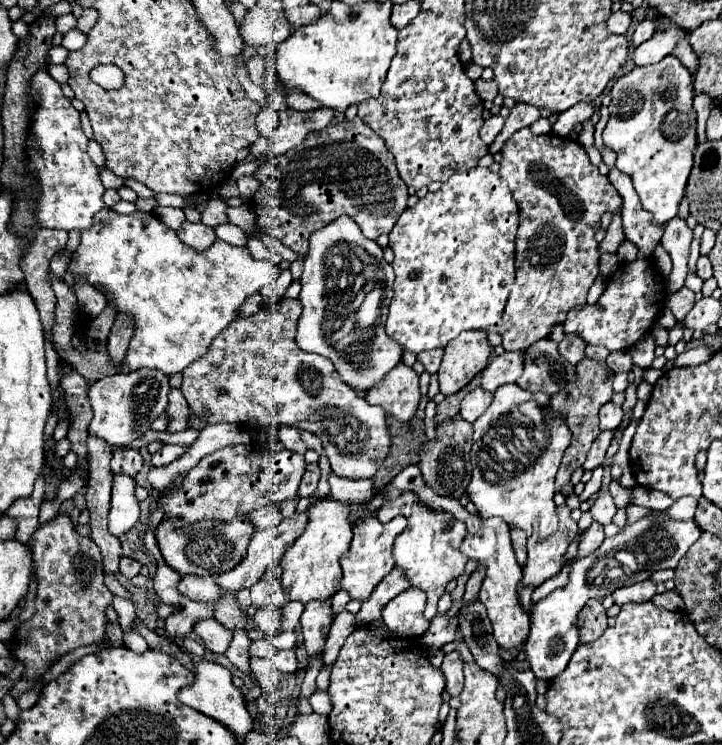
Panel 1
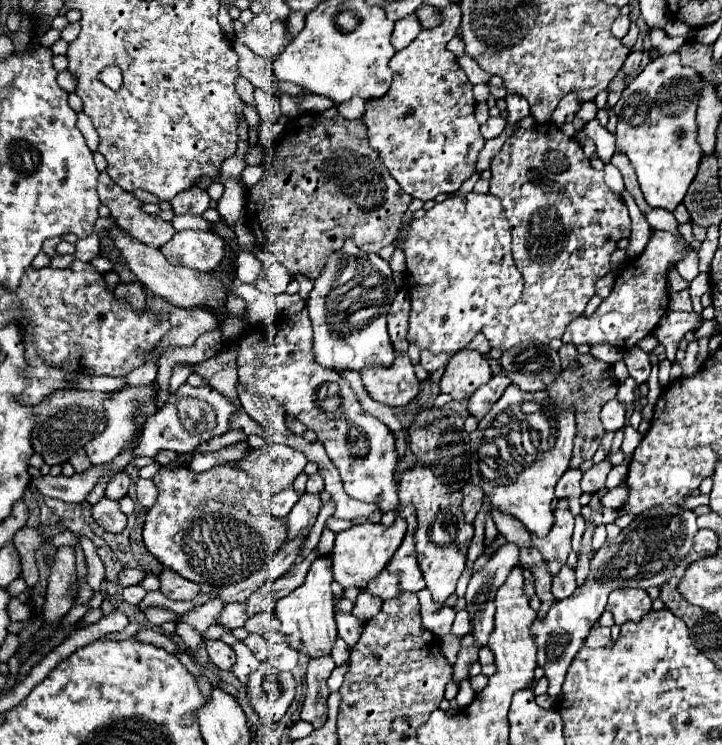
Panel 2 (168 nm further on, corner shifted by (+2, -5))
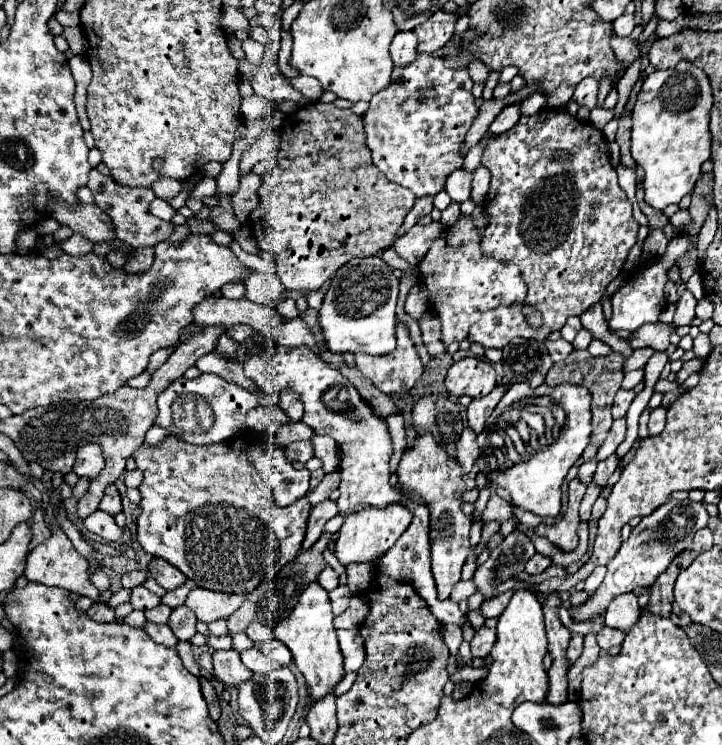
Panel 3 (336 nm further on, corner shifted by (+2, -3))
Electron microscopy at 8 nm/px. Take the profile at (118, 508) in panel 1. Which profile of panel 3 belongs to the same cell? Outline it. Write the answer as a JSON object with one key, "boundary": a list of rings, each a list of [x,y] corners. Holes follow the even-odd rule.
{"boundary":[[[103,511],[91,513],[83,523],[85,523],[85,527],[87,527],[91,533],[99,535],[99,537],[105,539],[105,541],[117,541],[117,539],[121,537],[121,533],[123,533],[123,531],[117,527],[115,519],[113,519],[111,515],[103,513]]]}

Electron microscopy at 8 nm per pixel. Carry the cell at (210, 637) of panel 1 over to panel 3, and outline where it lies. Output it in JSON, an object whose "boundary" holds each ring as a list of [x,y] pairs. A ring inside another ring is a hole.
{"boundary":[[[233,649],[213,653],[213,675],[225,683],[225,687],[239,687],[253,677],[253,673],[241,663],[239,653]]]}

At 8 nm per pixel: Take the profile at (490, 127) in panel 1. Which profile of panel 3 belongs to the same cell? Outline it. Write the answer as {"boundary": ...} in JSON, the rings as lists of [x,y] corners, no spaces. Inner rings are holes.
{"boundary":[[[509,105],[509,107],[505,107],[497,117],[495,117],[495,121],[491,123],[491,127],[489,127],[489,131],[491,133],[505,133],[505,131],[509,131],[517,121],[519,121],[519,117],[521,117],[521,109],[519,109],[519,105]]]}

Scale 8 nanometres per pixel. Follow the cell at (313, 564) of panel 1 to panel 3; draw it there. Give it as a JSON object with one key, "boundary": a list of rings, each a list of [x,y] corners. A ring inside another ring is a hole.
{"boundary":[[[311,583],[301,593],[297,607],[289,613],[289,617],[285,621],[281,621],[275,627],[275,635],[279,641],[283,641],[289,647],[297,669],[305,677],[305,685],[307,685],[313,701],[319,701],[325,695],[335,691],[339,681],[345,677],[343,655],[341,655],[341,649],[337,643],[335,627],[333,627],[331,601],[327,597],[327,591],[319,583]]]}

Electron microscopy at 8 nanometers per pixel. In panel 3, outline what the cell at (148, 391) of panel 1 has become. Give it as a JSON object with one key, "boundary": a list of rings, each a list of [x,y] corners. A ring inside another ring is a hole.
{"boundary":[[[91,443],[91,445],[77,449],[77,459],[75,459],[73,471],[77,473],[77,477],[95,479],[95,475],[101,473],[103,465],[105,465],[105,461],[103,461],[103,455],[101,455],[101,447]]]}

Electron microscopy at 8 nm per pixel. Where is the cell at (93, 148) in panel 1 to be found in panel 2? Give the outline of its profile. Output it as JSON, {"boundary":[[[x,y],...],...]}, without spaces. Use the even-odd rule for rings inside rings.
{"boundary":[[[107,171],[99,175],[97,193],[101,203],[107,205],[111,215],[117,219],[117,225],[137,241],[151,247],[161,247],[175,235],[175,229],[169,221],[143,213],[139,199],[135,199],[131,193],[125,193],[123,189],[117,189]]]}

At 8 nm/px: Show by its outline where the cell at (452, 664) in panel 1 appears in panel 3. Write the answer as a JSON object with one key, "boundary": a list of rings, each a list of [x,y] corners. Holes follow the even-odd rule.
{"boundary":[[[481,627],[475,633],[473,641],[471,641],[471,653],[473,653],[473,657],[485,657],[485,655],[489,655],[489,651],[493,649],[495,641],[497,641],[497,631]]]}

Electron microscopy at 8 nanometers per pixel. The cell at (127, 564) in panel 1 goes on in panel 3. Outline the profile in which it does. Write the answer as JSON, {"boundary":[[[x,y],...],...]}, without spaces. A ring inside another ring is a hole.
{"boundary":[[[131,571],[131,573],[123,575],[123,587],[129,587],[129,589],[139,587],[139,585],[143,585],[145,579],[147,579],[145,571]]]}

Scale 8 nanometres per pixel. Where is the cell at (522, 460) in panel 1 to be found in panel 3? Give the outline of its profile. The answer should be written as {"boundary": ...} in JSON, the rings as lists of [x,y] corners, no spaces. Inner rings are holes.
{"boundary":[[[521,382],[510,386],[509,391],[499,401],[499,405],[495,407],[495,411],[505,411],[505,407],[515,407],[521,400],[537,395],[537,393],[549,395],[553,399],[553,403],[565,411],[565,419],[561,419],[563,425],[557,429],[557,435],[553,435],[553,439],[549,439],[549,443],[545,443],[545,447],[541,447],[541,451],[533,451],[533,455],[529,455],[529,459],[521,459],[521,463],[513,463],[513,467],[509,467],[509,471],[489,471],[487,479],[497,483],[499,487],[507,489],[513,497],[515,507],[527,509],[541,517],[557,517],[561,511],[563,479],[569,473],[569,469],[573,467],[573,463],[581,457],[583,449],[589,445],[591,395],[581,385],[565,383],[565,385],[557,385],[557,387],[541,385],[537,389],[532,389],[528,383]]]}

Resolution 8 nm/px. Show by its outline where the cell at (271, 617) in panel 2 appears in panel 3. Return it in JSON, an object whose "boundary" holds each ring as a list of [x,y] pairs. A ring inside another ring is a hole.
{"boundary":[[[253,621],[253,623],[247,627],[245,633],[247,633],[247,637],[249,637],[253,643],[263,643],[263,641],[269,641],[269,639],[275,637],[269,627],[265,627],[263,623],[257,623],[257,621]]]}

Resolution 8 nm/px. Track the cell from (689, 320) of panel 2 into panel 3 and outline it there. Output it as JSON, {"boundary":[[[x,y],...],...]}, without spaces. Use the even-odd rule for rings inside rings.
{"boundary":[[[649,323],[641,327],[641,331],[635,331],[627,341],[631,349],[651,347],[653,351],[665,351],[669,347],[669,335],[673,331],[673,325],[663,323]]]}

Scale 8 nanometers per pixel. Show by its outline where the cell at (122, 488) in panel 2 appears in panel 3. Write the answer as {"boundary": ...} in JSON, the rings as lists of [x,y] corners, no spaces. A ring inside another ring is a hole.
{"boundary":[[[109,485],[109,487],[105,489],[105,497],[103,497],[101,503],[99,503],[99,511],[105,511],[105,513],[109,513],[109,515],[113,515],[113,517],[115,517],[117,513],[121,513],[121,497],[119,497],[115,485]]]}

